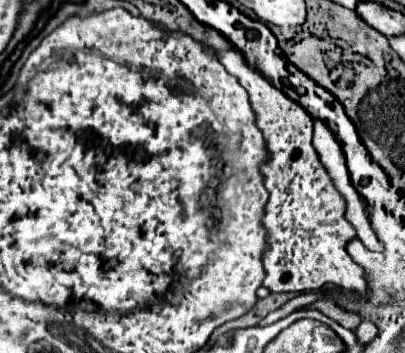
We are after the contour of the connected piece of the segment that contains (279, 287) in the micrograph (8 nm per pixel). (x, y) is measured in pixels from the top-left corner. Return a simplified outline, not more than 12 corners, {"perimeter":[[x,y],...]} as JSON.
{"perimeter":[[218,53],[270,149],[264,285],[370,299],[312,117]]}

